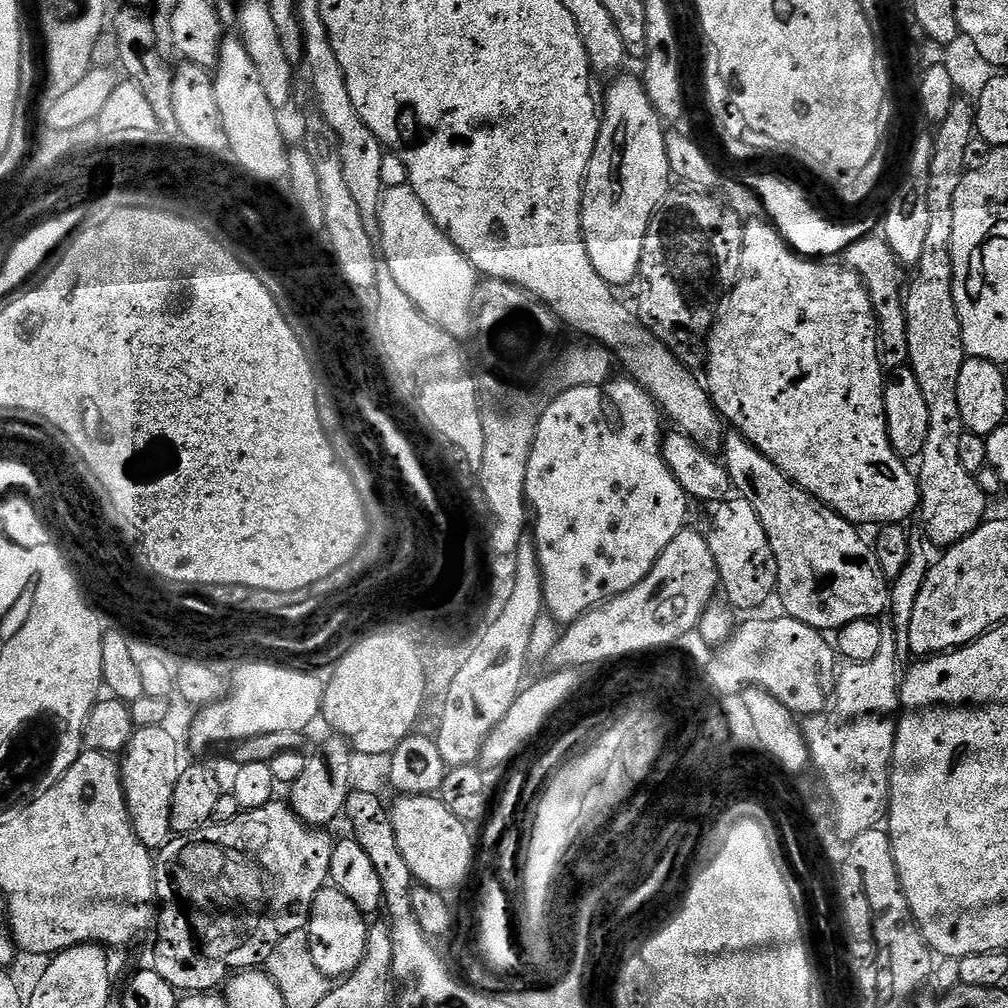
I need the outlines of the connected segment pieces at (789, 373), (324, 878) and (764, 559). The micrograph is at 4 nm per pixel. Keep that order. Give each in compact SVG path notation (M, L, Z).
M767 219L748 220L744 226L744 249L742 266L736 285L726 297L726 307L717 315L712 331L706 341L706 369L708 397L721 417L735 431L738 431L766 456L786 476L802 490L827 504L842 518L857 526L863 524L904 524L911 516L917 515L920 506L920 485L917 477L907 468L905 457L899 456L888 437L888 419L884 405L886 373L880 367L880 342L876 327L876 311L870 302L870 294L857 272L840 262L817 262L805 258L788 247L784 237L776 231Z
M274 798L266 806L242 810L230 822L215 822L207 828L198 830L194 834L185 836L173 835L166 847L159 849L155 857L156 865L156 899L158 901L158 923L154 929L156 936L156 964L154 970L171 988L180 994L208 994L219 989L233 974L259 969L267 965L270 954L274 954L274 946L286 934L305 931L308 927L308 919L314 906L314 898L320 888L329 883L328 871L330 870L330 858L332 857L333 837L328 837L327 831L316 826L309 826L296 817L296 812L287 803L279 804L279 799Z
M725 498L715 505L712 529L707 529L706 535L710 554L714 554L714 566L718 566L723 599L733 609L741 608L748 612L744 614L752 614L759 610L766 598L777 595L778 563L757 511L743 498L732 499Z

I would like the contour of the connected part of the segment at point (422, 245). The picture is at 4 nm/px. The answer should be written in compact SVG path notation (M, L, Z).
M407 184L385 188L384 195L380 198L380 231L379 239L384 239L382 244L382 260L394 274L394 282L402 286L430 318L442 330L457 338L464 338L467 332L474 328L474 305L478 300L478 273L475 266L454 246L454 242L430 218L426 206L414 194L414 190Z

